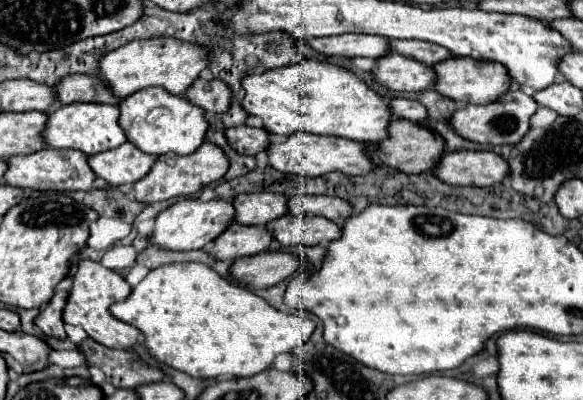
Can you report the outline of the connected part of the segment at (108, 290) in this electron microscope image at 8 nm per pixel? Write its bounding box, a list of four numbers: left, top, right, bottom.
[62,260,140,348]

